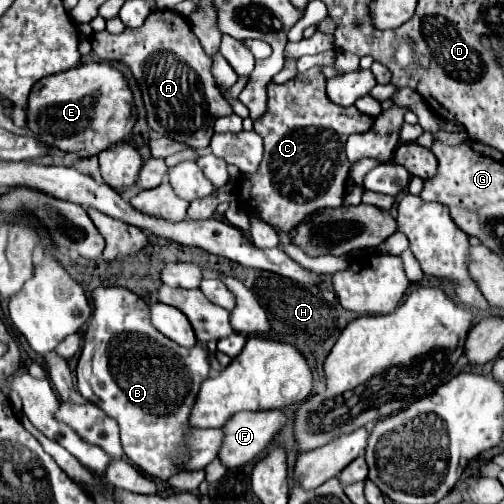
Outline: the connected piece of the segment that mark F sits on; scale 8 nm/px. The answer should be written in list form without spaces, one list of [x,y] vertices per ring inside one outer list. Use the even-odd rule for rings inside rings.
[[[242,411],[224,423],[224,445],[220,445],[218,459],[224,467],[240,467],[254,459],[282,429],[286,417],[282,411]]]

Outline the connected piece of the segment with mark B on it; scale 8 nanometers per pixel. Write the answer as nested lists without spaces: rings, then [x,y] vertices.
[[[124,287],[94,289],[92,305],[94,313],[76,367],[78,391],[118,421],[126,457],[150,477],[168,481],[178,471],[170,455],[184,449],[188,415],[210,371],[208,349],[200,343],[190,349],[180,347],[160,335],[150,323],[150,307]]]

